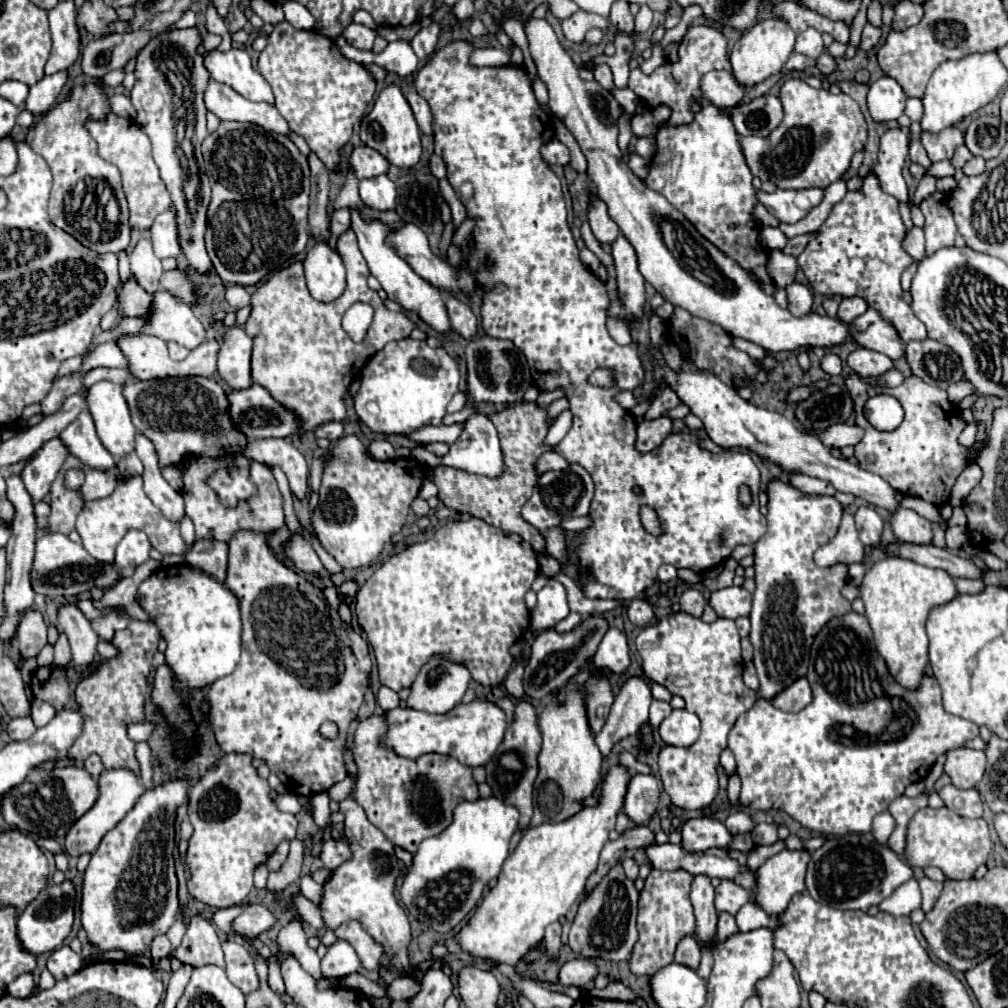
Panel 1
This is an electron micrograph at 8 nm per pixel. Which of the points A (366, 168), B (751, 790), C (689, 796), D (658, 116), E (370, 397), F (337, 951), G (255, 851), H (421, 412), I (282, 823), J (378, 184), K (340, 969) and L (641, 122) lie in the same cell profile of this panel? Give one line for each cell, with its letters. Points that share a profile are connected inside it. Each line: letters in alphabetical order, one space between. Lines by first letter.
A
B
C
D L
E H
F K
G I
J

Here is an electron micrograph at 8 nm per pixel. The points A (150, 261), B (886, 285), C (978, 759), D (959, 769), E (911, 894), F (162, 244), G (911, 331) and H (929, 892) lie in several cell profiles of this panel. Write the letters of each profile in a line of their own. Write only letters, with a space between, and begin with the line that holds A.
A
B G
C D
E
F
H

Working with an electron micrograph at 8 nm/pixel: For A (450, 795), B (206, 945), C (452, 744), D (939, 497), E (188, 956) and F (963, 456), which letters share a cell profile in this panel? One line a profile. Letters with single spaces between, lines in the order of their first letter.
A
B E
C
D F

